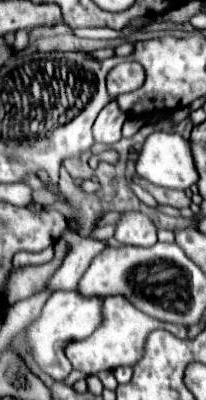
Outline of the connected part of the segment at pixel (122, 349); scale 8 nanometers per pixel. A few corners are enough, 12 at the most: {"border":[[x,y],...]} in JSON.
{"border":[[124,296],[102,302],[102,322],[68,344],[74,370],[94,376],[132,366],[146,336],[186,326],[160,322]]}

